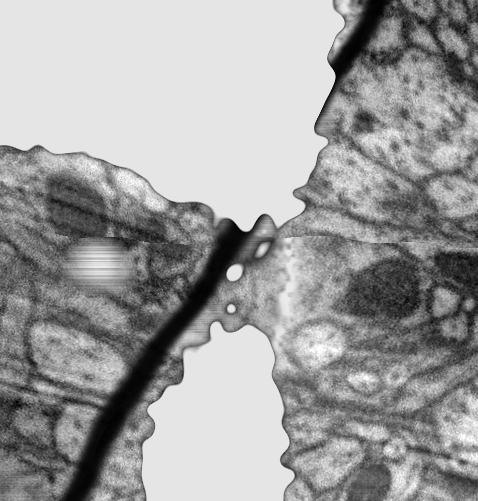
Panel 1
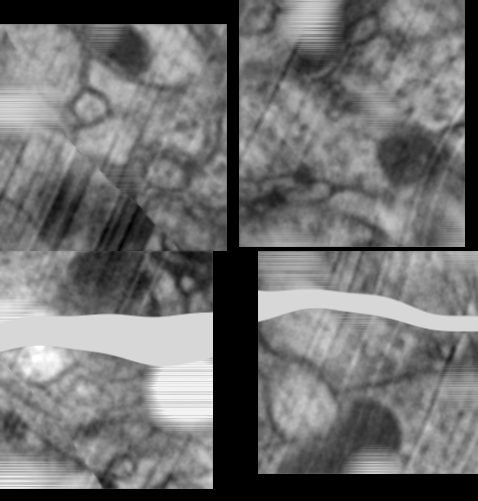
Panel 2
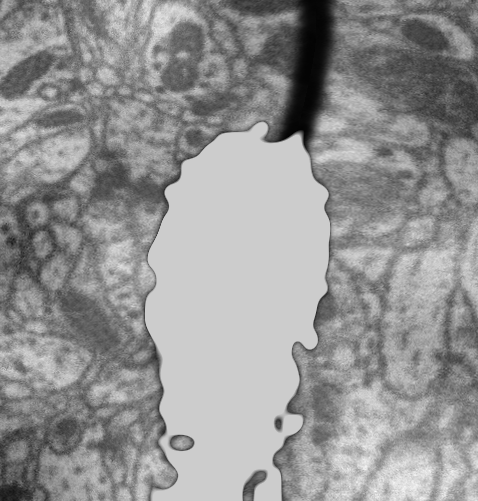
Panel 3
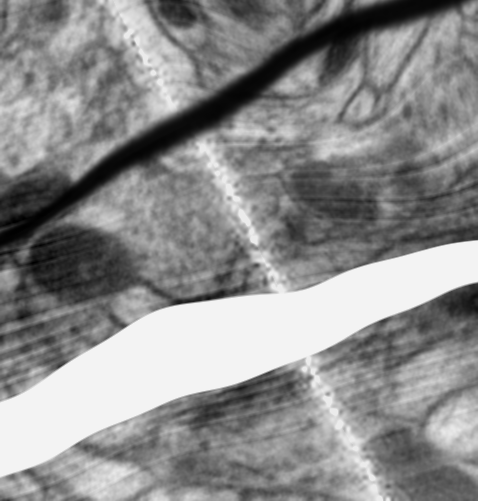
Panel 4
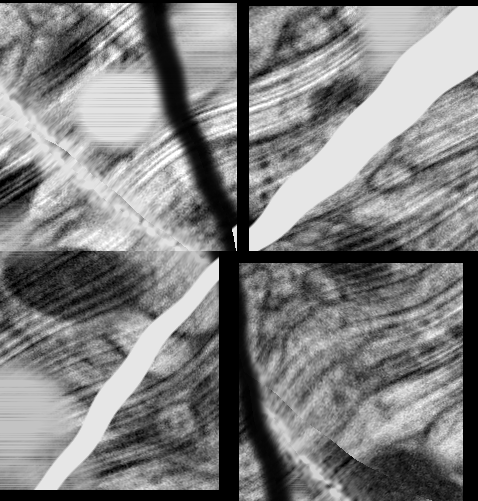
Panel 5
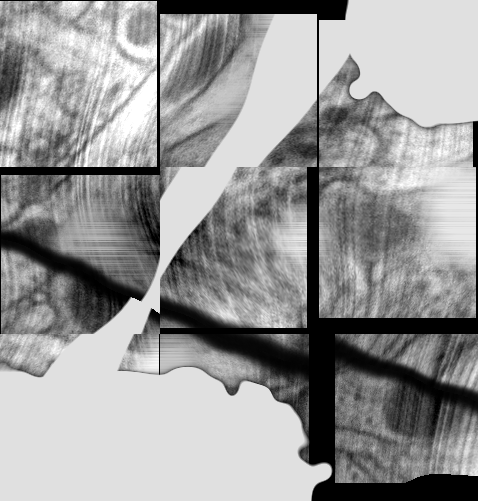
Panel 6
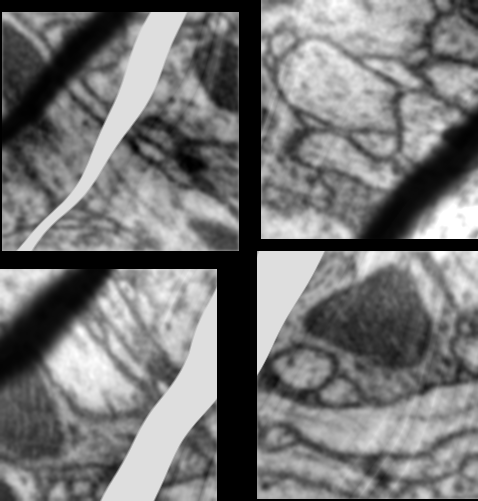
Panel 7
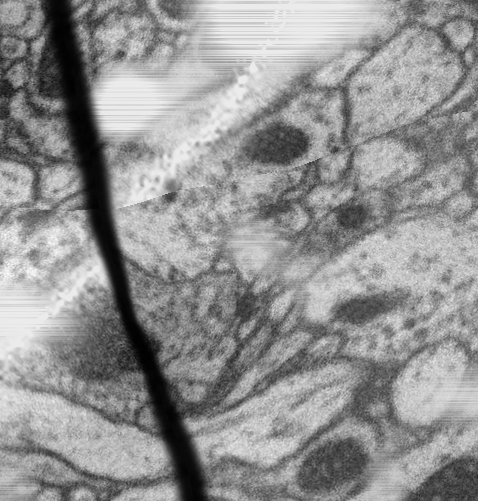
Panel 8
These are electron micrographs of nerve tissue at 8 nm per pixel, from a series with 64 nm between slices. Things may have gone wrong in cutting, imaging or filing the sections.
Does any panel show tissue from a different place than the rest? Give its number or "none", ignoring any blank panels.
3

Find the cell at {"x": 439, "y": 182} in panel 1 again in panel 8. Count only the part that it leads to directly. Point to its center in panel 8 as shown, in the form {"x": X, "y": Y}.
{"x": 3, "y": 184}

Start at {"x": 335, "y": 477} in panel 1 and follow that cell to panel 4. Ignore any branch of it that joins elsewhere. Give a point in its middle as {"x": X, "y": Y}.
{"x": 106, "y": 480}

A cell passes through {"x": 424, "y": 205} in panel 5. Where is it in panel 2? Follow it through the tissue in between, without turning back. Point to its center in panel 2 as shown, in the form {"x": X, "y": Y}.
{"x": 119, "y": 138}

